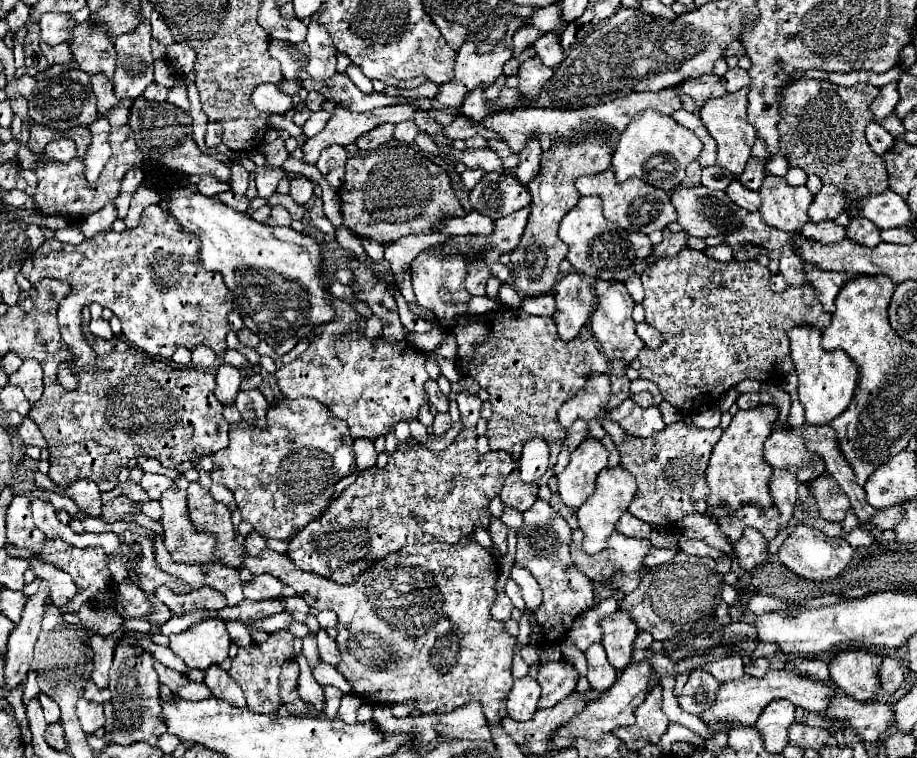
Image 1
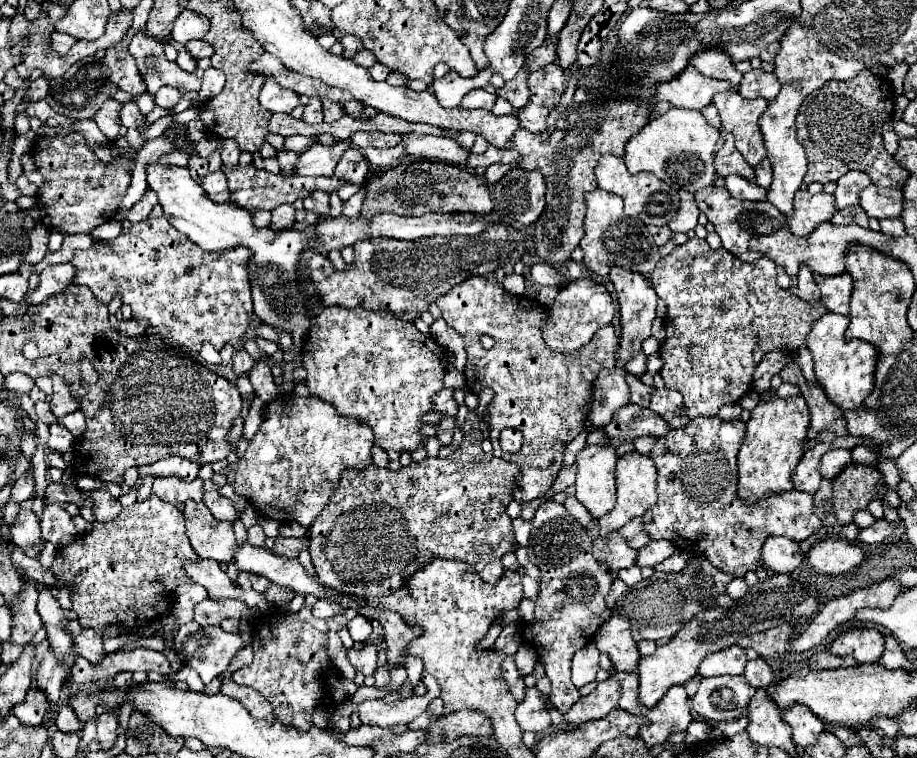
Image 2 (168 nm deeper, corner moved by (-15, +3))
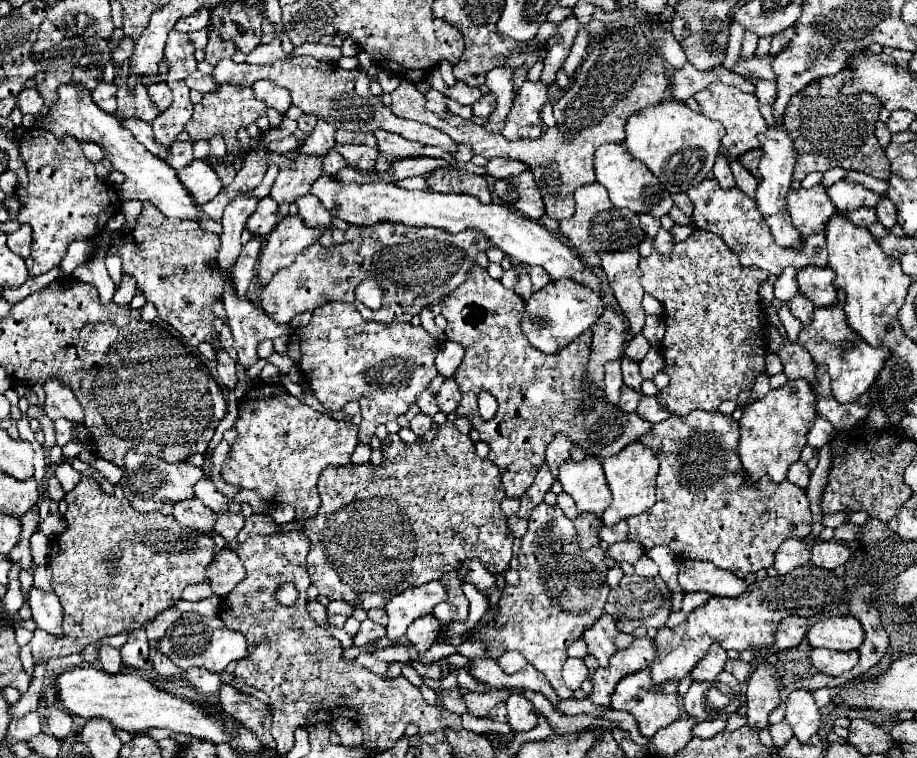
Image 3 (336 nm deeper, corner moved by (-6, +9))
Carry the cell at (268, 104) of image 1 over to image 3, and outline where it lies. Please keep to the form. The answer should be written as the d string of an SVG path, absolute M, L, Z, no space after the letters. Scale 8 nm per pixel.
M260 79L258 83L254 83L252 89L254 89L256 99L264 101L268 107L276 109L278 113L288 111L288 107L290 107L290 91L286 91L284 87L278 87L270 79Z

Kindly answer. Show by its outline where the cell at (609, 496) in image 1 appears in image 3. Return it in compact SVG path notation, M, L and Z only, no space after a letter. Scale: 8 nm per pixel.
M640 441L628 443L620 453L604 459L602 463L604 473L606 473L606 481L610 485L610 491L614 495L612 505L604 511L602 515L602 523L604 525L614 525L622 519L628 519L632 515L640 515L646 509L654 507L654 487L656 487L656 475L658 475L658 459L652 455L652 451L648 447L644 447Z

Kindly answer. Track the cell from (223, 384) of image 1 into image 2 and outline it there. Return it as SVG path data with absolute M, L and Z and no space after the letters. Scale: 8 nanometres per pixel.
M237 349L233 353L233 371L237 377L247 375L253 369L253 365L255 365L255 361L249 357L249 353L245 349Z

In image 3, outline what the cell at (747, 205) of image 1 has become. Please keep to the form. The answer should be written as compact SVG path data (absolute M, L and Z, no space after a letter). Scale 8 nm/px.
M718 153L718 159L714 163L714 175L716 175L722 189L734 187L734 177L732 177L732 171L730 171L730 163L722 153Z

